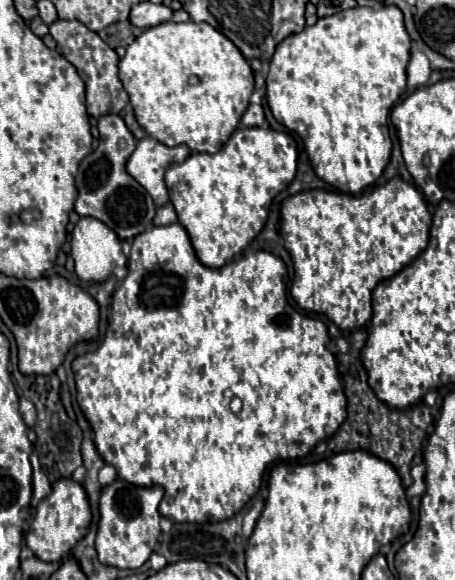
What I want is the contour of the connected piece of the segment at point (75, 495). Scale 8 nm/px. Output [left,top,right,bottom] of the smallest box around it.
[27,479,91,561]

